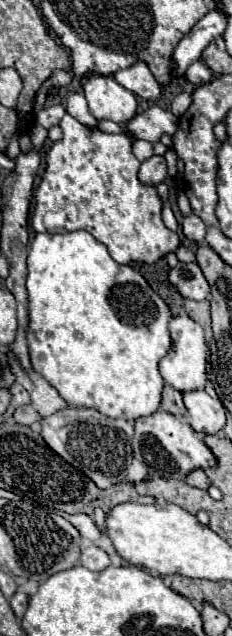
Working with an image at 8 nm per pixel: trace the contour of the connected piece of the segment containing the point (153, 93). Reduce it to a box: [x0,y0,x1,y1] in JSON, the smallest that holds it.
[115,62,161,100]

